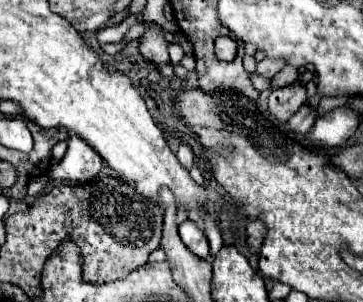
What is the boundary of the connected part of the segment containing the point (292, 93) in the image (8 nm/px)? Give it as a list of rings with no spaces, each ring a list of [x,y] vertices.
[[[291,84],[279,90],[273,90],[269,94],[269,108],[275,110],[275,118],[279,122],[287,122],[291,114],[295,114],[299,110],[299,106],[305,102],[307,92],[301,84]]]

